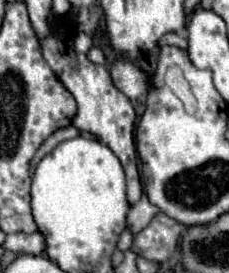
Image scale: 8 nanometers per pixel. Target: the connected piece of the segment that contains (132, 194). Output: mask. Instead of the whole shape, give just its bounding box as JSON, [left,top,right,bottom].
[41,21,141,205]

